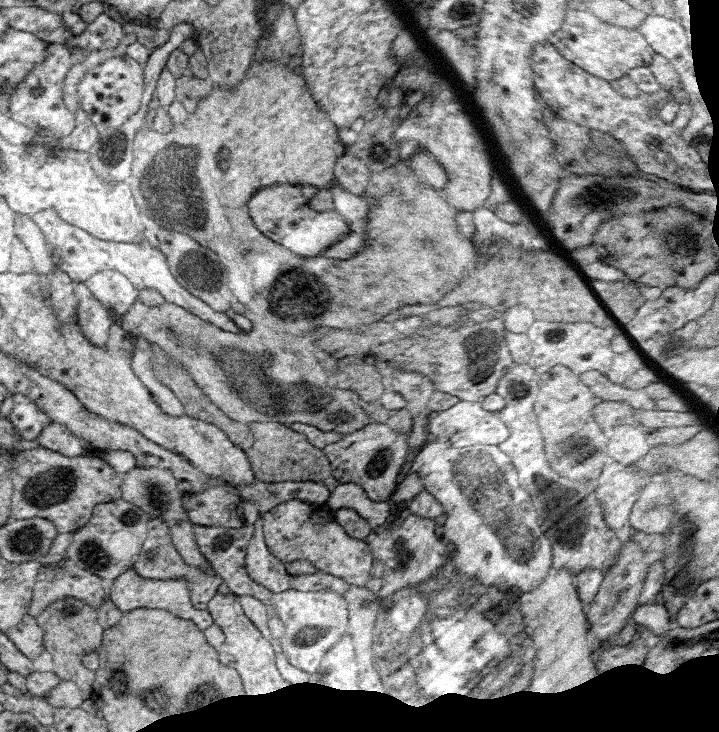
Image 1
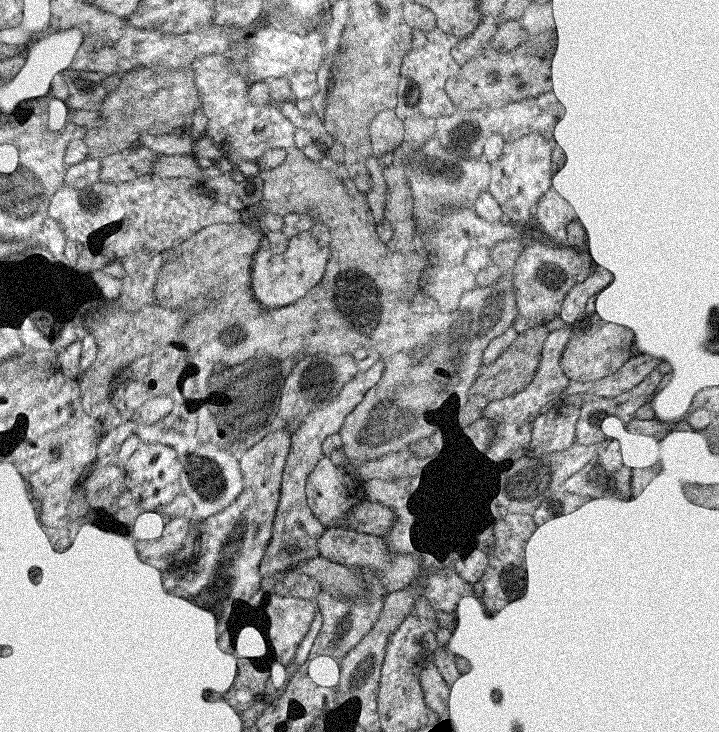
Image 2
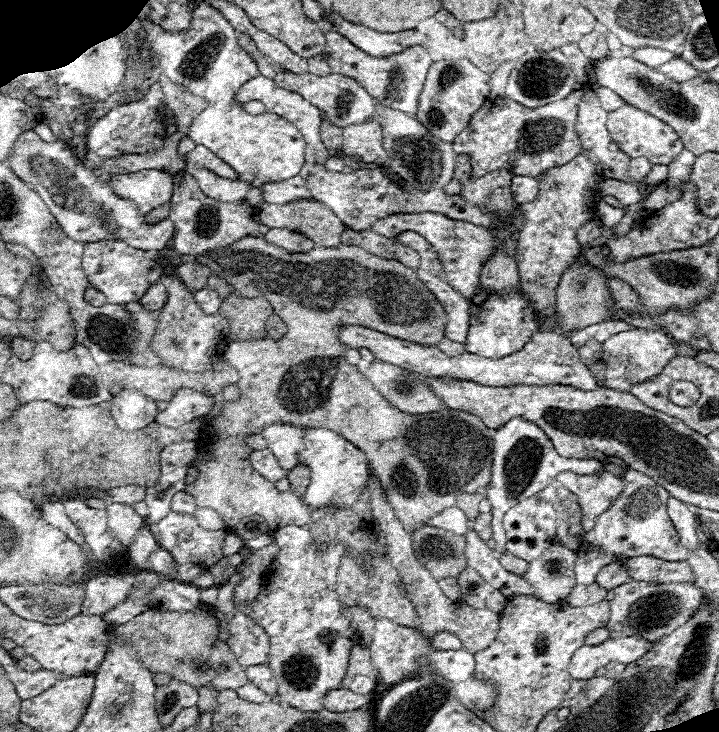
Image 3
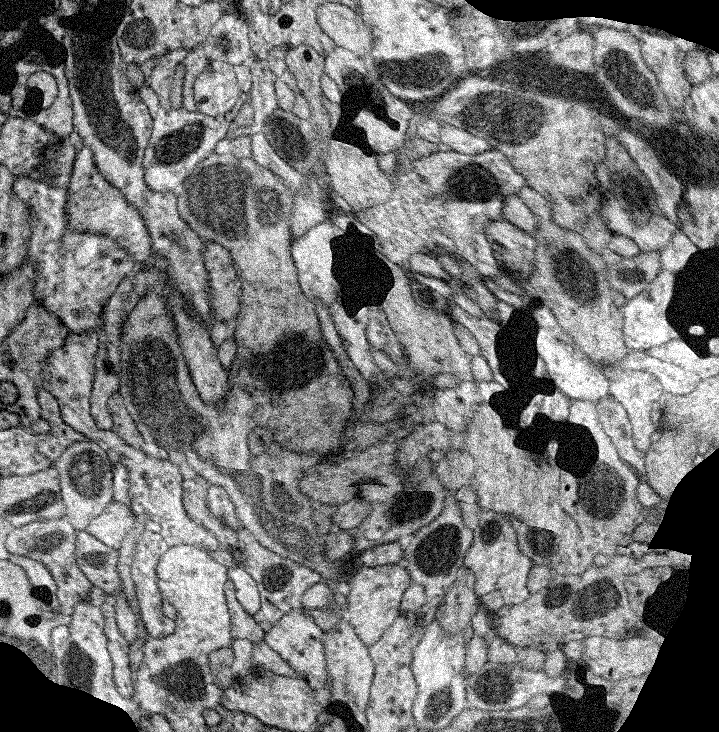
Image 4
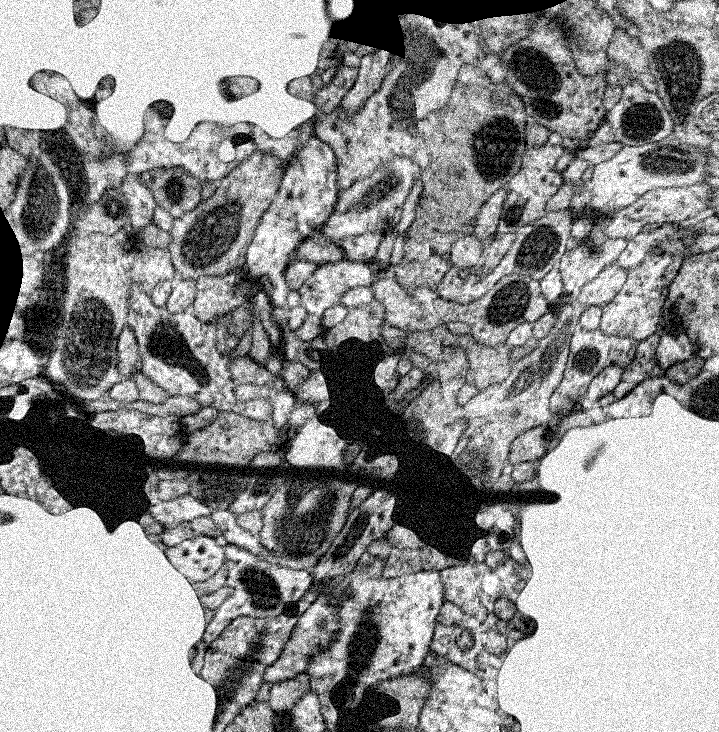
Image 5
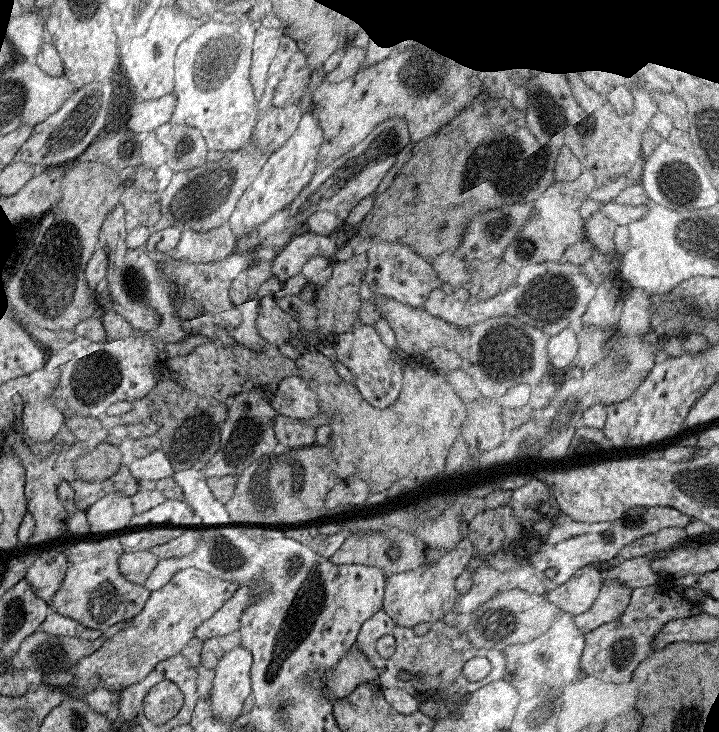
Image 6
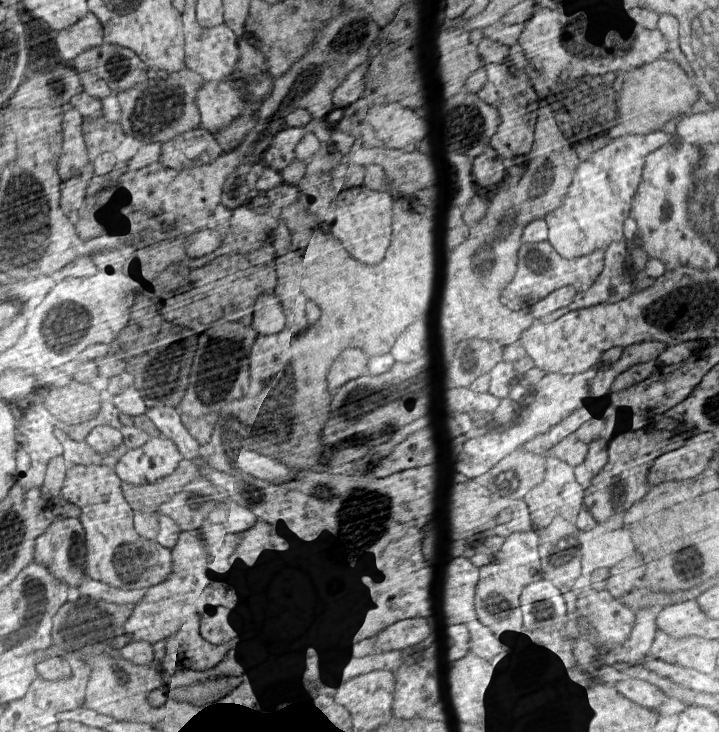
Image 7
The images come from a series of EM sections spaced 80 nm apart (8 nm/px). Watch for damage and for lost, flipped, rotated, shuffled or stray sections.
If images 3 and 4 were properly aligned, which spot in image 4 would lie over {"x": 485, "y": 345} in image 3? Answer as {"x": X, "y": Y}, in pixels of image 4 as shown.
{"x": 113, "y": 264}

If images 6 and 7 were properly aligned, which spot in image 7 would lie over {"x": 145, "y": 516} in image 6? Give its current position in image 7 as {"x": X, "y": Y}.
{"x": 134, "y": 450}

